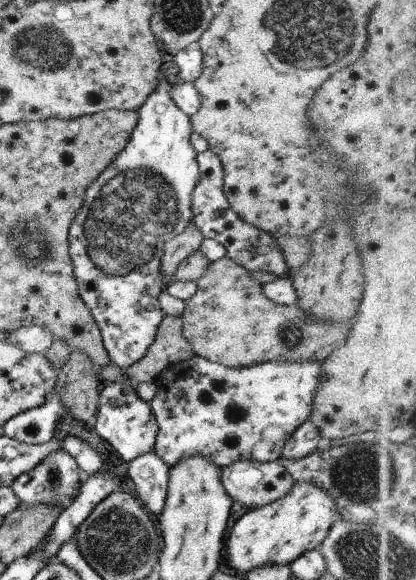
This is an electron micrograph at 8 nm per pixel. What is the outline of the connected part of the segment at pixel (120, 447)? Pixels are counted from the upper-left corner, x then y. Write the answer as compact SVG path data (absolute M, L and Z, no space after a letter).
M127 383L102 384L98 394L96 414L91 422L92 430L103 439L111 449L126 463L137 456L147 454L153 450L158 432L155 416L147 403L136 394L136 390Z

